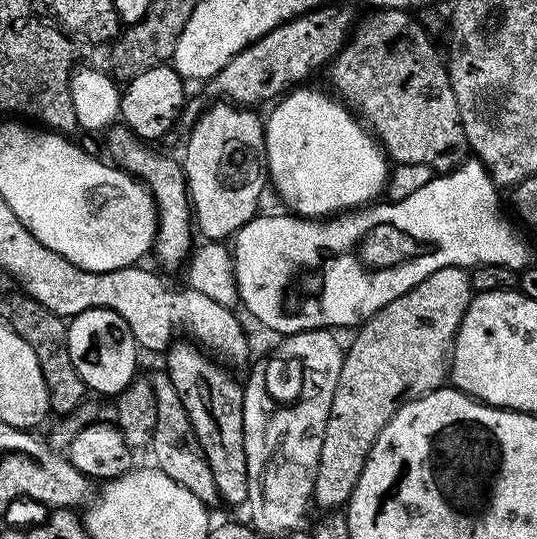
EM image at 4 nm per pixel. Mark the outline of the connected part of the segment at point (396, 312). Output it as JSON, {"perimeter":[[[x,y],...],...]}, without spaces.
{"perimeter":[[[465,267],[438,268],[438,272],[426,276],[426,280],[410,288],[410,292],[398,296],[398,300],[390,300],[386,308],[370,316],[355,331],[356,339],[347,343],[344,352],[342,372],[334,388],[330,416],[326,420],[326,436],[322,436],[322,456],[318,456],[318,476],[314,480],[312,496],[315,505],[321,506],[321,511],[328,512],[343,507],[351,498],[358,484],[358,476],[362,476],[362,468],[370,456],[370,448],[374,448],[374,440],[378,440],[382,428],[386,428],[398,407],[445,385],[450,374],[452,345],[473,293],[472,279]]]}

